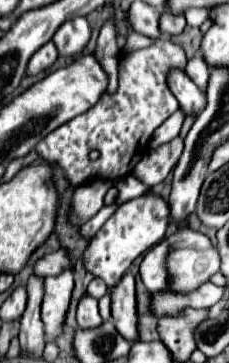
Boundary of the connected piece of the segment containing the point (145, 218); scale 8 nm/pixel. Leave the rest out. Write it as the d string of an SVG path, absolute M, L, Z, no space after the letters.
M146 192L122 206L116 208L116 212L104 222L104 226L90 238L88 248L82 254L84 268L90 274L96 274L102 278L108 288L116 286L118 280L128 272L130 264L146 250L150 250L154 244L158 244L168 228L168 218L170 218L170 208L164 198L160 198L154 192Z

